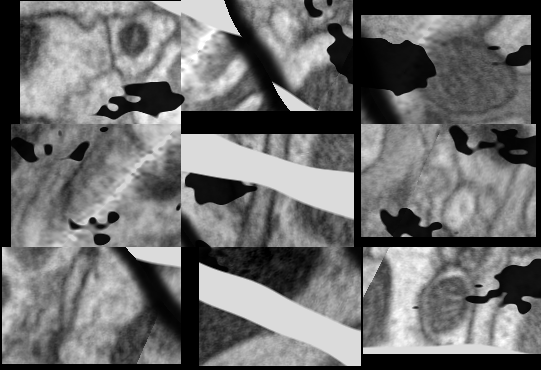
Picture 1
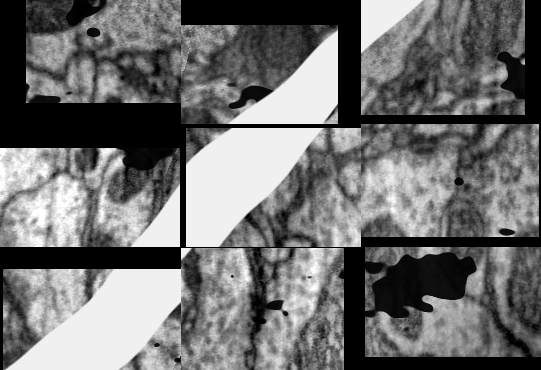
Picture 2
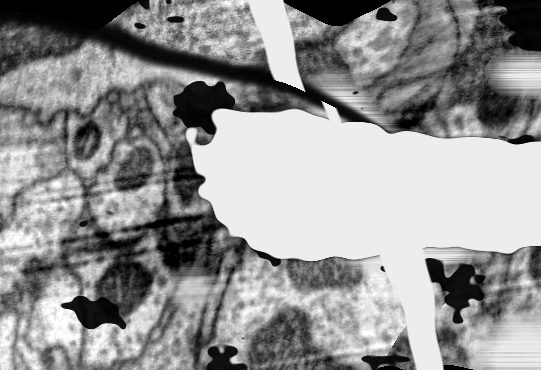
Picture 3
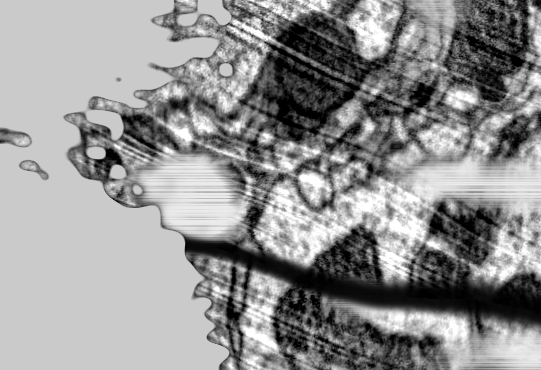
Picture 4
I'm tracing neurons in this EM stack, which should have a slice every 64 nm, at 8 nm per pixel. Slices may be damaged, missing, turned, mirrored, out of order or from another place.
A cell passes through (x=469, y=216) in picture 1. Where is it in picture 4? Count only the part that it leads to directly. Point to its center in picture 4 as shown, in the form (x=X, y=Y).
(x=442, y=139)

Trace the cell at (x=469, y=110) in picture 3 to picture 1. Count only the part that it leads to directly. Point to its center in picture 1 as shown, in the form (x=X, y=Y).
(x=474, y=164)

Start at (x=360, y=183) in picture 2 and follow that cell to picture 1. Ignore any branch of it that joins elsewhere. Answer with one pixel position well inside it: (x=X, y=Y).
(x=287, y=26)

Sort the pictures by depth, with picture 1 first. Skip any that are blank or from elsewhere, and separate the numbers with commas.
1, 3, 4, 2

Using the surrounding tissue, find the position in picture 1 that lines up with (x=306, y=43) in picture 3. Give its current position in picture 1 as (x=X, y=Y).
(x=452, y=37)

